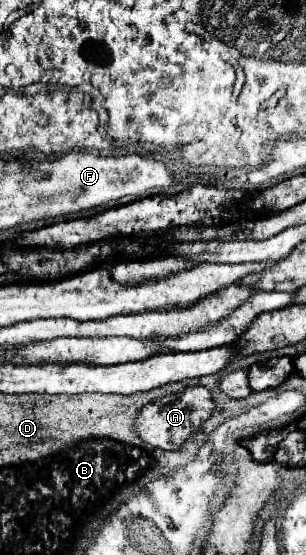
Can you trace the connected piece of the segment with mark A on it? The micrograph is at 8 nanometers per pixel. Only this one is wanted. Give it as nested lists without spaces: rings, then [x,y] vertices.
[[[204,386],[186,388],[178,394],[168,394],[150,406],[144,406],[144,410],[140,410],[140,414],[138,414],[136,430],[138,430],[140,438],[144,438],[148,444],[152,444],[156,448],[178,450],[190,438],[190,434],[194,434],[198,428],[202,428],[202,424],[206,422],[206,418],[210,418],[214,408],[216,408],[216,404],[214,404],[208,388],[204,388]]]

